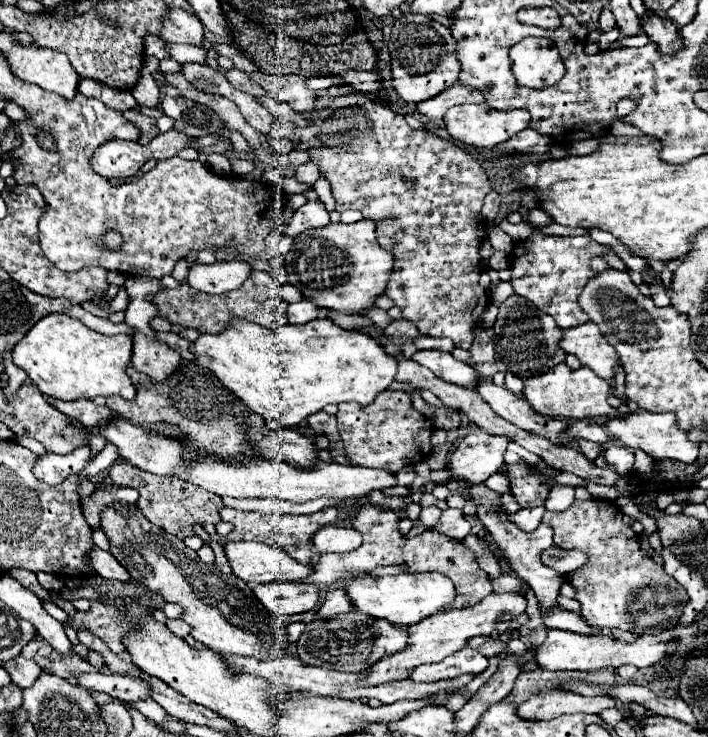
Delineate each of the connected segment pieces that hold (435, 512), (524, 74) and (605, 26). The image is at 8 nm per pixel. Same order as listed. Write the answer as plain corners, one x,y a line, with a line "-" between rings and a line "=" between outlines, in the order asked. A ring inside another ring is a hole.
428,506
428,508
422,508
420,512
420,522
426,526
426,528
434,528
440,520
440,514
442,510
438,506
=
524,38
510,48
512,72
518,86
548,88
564,76
558,48
548,38
=
606,4
606,6
602,8
598,26
600,26
600,30
604,30
604,32
606,32
606,30
612,30
612,28
616,26
616,20
614,20
614,14
612,14
612,10
610,10
610,4

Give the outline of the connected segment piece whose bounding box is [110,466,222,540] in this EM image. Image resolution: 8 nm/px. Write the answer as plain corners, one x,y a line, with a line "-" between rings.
112,466
110,478
116,486
130,486
140,492
138,508
140,512
158,528
162,528
168,534
174,534
176,538
184,540
188,536
194,536
194,526
206,526
206,524
218,524
220,516
214,516
222,508
222,498
218,494
212,494
196,484
190,484
178,476
156,476
144,470
138,470
134,466

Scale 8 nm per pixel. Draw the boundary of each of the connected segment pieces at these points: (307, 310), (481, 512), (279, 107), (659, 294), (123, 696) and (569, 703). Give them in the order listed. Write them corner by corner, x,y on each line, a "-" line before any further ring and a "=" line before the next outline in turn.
306,298
288,306
288,322
290,324
306,324
310,320
316,320
320,314
322,314
322,310
=
480,484
480,486
470,486
468,488
470,496
478,502
478,518
482,520
482,524
486,526
486,530
490,532
492,540
496,542
496,546
502,550
502,554
508,558
512,570
518,574
518,578
522,578
536,594
538,598
538,604
540,604
540,610
542,612
550,612
552,608
556,608
556,598
558,598
558,588
560,584
564,582
564,576
554,572
552,568
544,566
540,562
540,554
544,552
544,548
550,548
554,542
552,542
552,528
546,526
546,524
540,524
534,532
524,532
520,528
516,528
514,524
510,524
506,518
502,518
496,508
500,506
500,500
498,500
498,492
490,490
486,484
=
268,96
260,98
260,102
262,102
262,106
264,106
268,112
272,112
274,118
284,118
284,120
294,122
294,124
299,127
304,127
304,124
306,124
306,118
304,118
302,114
294,112
294,110
292,110
288,104
284,104
284,102
272,100
272,98
268,98
=
648,284
648,288
650,288
650,296
652,296
654,304
658,304
658,306
668,306
670,304
670,296
668,296
668,292
666,292
664,286
=
78,674
78,684
84,688
92,688
92,690
100,690
106,692
118,700
126,700
126,702
138,702
138,700
146,700
152,692
150,684
142,678
134,678
134,676
122,676
122,674
=
548,690
532,696
530,700
518,706
518,716
524,720
550,720
560,714
600,714
604,708
616,706
616,700
608,700
608,696
584,698
566,690

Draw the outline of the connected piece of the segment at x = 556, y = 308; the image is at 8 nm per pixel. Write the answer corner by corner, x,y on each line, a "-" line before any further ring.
534,234
522,242
516,242
518,250
512,256
512,280
514,292
532,300
542,312
550,314
560,328
572,328
588,322
588,316
578,308
576,300
592,272
590,258
602,256
608,246
594,242
592,238
570,238
570,236
546,236

